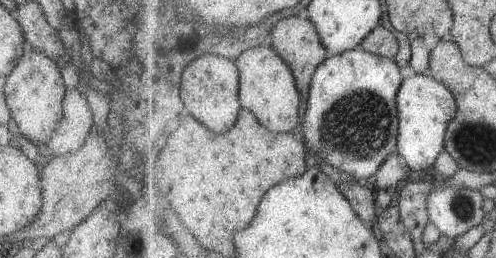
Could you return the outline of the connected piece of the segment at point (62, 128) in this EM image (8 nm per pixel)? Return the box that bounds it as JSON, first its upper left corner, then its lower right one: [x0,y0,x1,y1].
[46,88,93,158]

